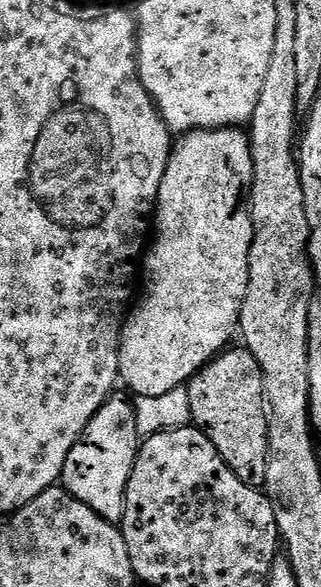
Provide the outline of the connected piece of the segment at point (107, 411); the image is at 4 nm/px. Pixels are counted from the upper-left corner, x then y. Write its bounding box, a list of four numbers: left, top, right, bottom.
[62,396,142,523]

